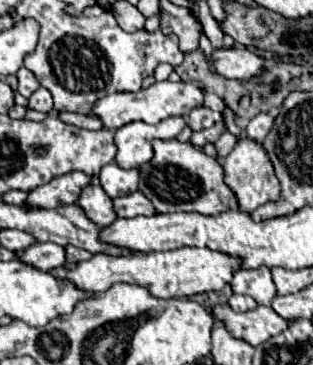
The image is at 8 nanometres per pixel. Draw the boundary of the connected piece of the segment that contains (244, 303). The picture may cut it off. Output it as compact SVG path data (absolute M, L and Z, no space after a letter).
M233 294L229 298L229 306L235 310L235 312L247 312L247 310L253 310L257 306L257 302L251 298L251 296L239 296L239 294Z

